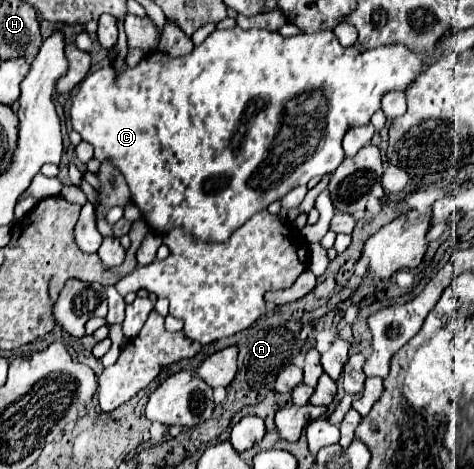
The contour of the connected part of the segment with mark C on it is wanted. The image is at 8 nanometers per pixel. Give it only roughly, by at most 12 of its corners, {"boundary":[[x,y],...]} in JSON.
{"boundary":[[216,29],[72,127],[160,235],[226,243],[426,53]]}

